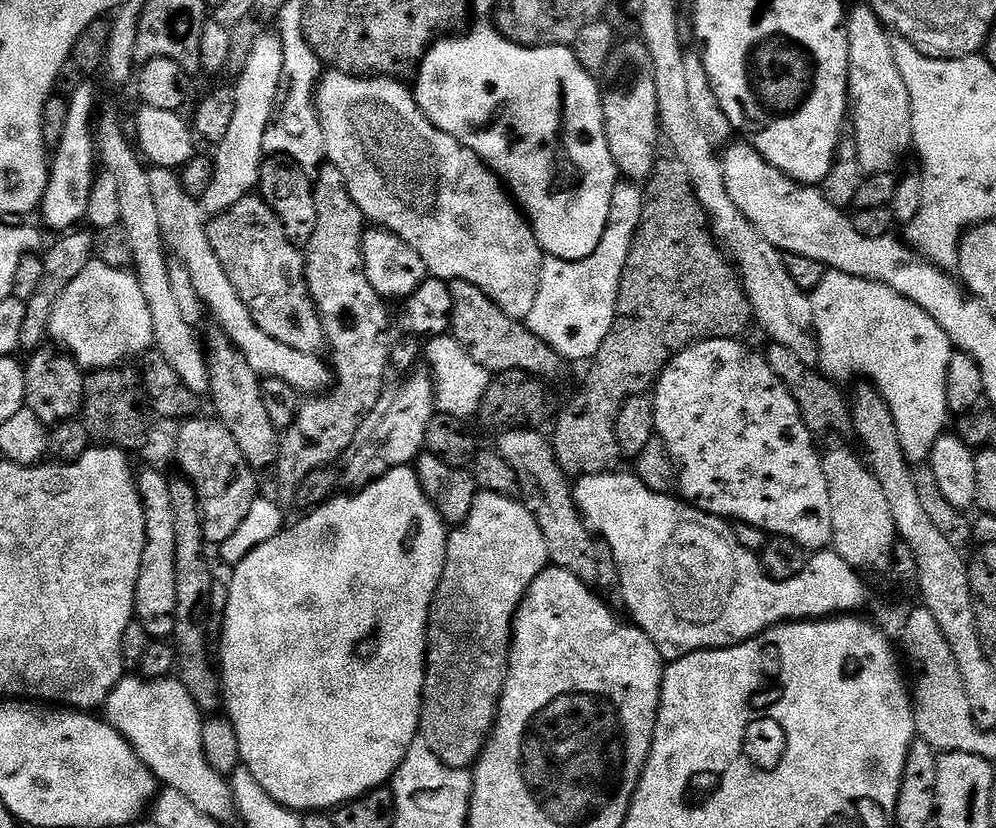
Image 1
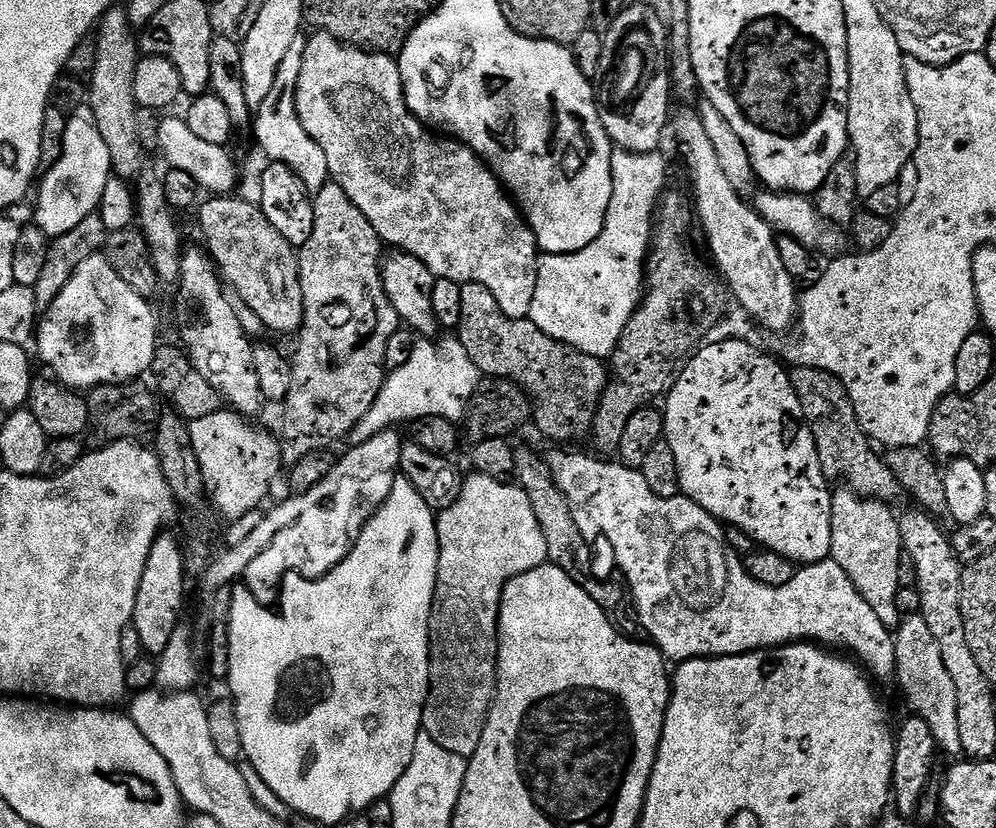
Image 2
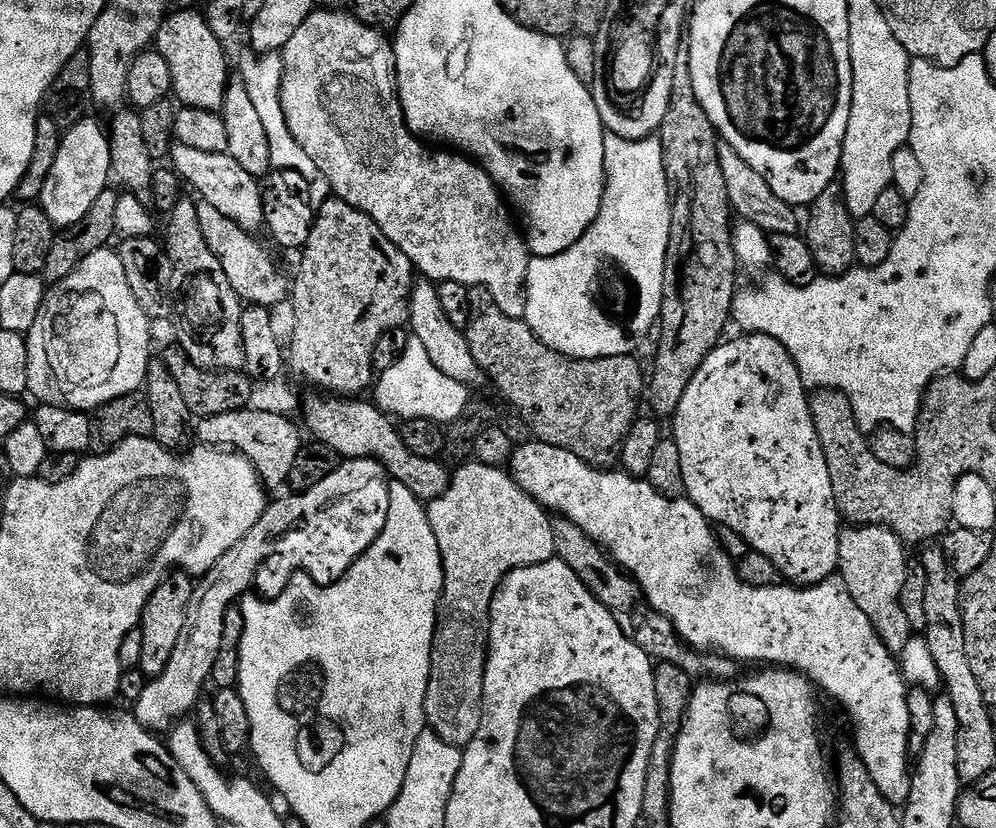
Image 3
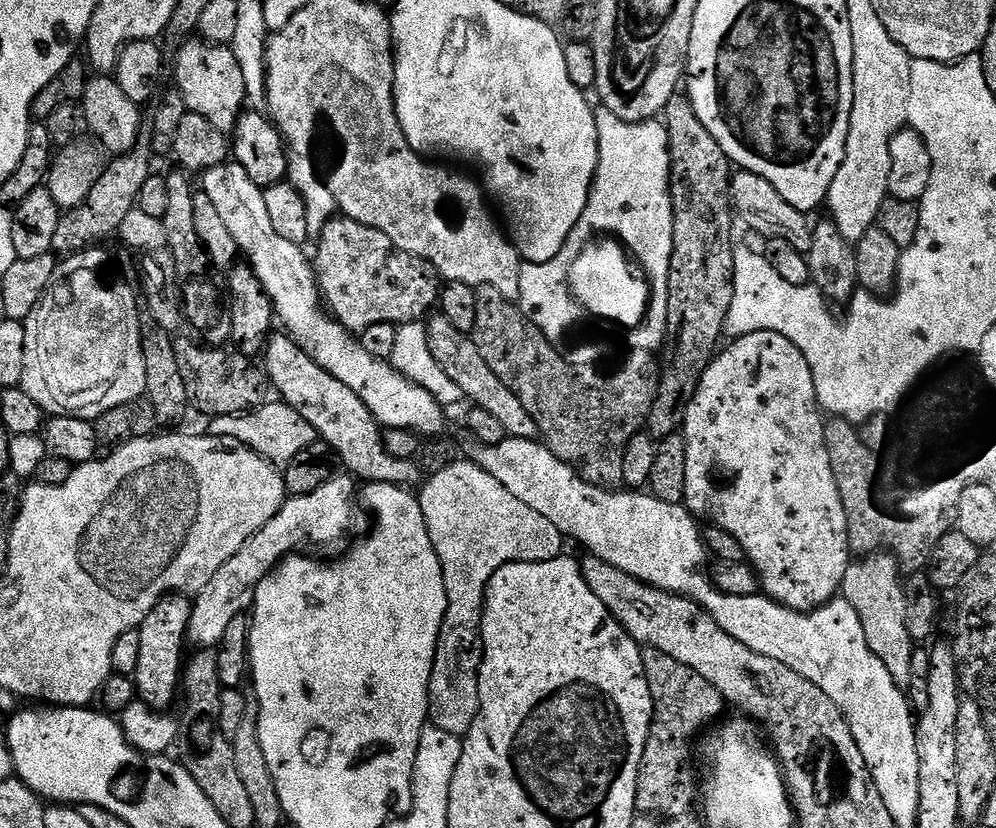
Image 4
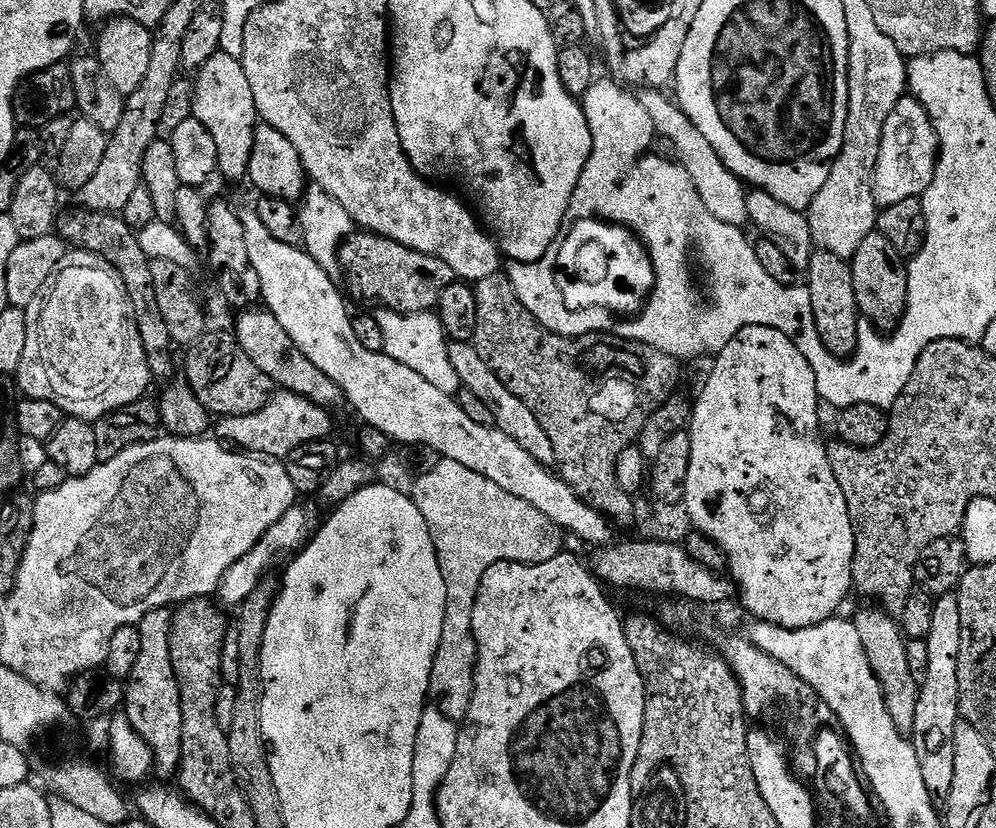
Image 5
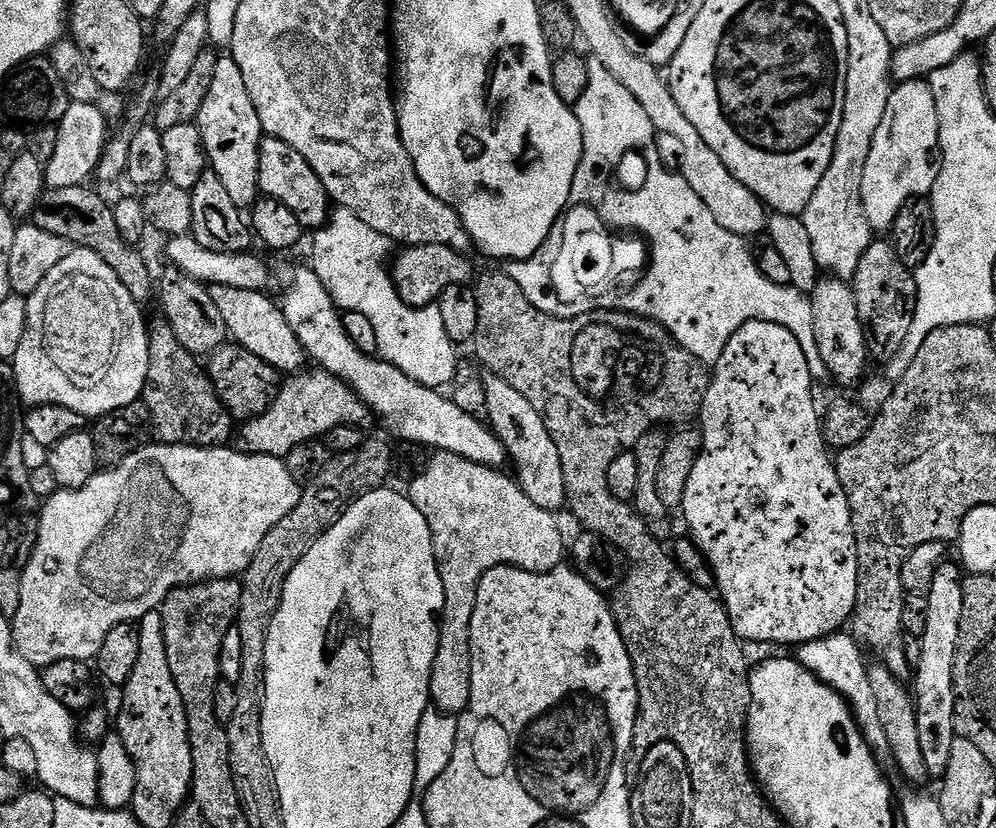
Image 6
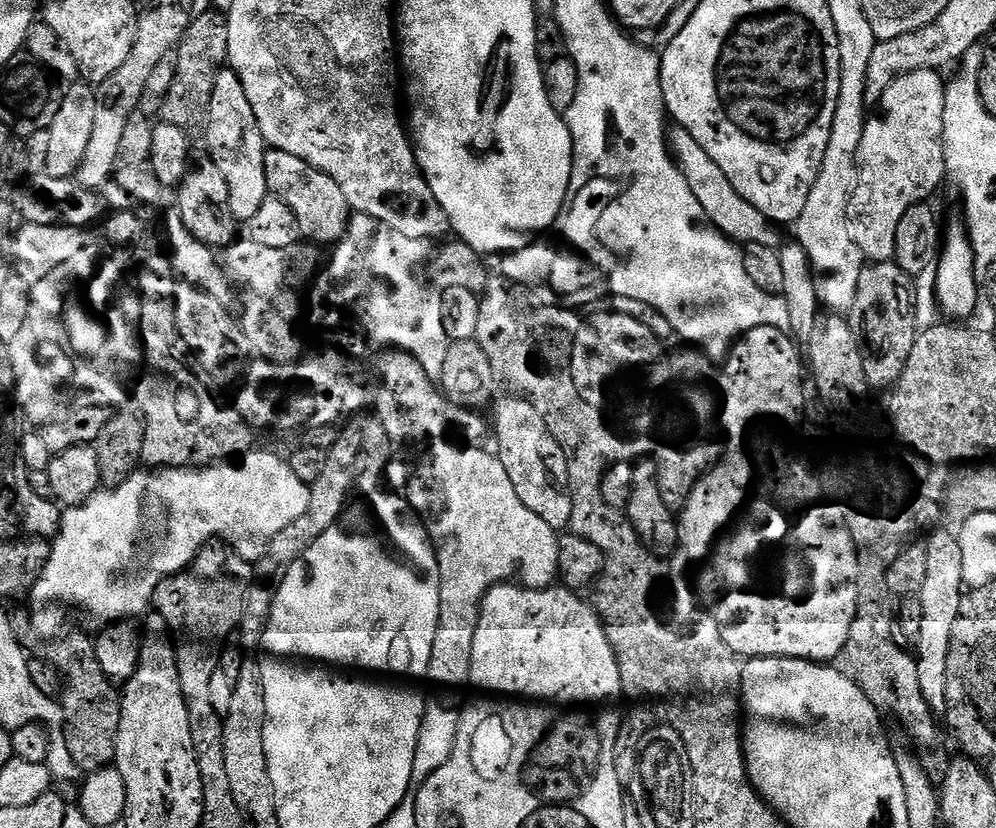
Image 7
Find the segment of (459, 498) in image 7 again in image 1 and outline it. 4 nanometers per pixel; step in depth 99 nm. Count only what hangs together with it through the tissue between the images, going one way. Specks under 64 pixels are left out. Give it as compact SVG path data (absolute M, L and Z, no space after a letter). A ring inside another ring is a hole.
M477 491L468 517L449 531L442 578L428 611L428 663L424 665L424 705L420 711L420 736L446 766L471 769L484 751L504 692L512 622L526 590L549 564L546 538L538 530L534 514L511 496Z

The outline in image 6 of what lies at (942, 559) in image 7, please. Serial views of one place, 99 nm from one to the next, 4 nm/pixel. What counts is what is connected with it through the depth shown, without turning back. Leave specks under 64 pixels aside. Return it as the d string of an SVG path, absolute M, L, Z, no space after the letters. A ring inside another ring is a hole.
M946 562L938 566L934 582L927 594L930 610L926 614L926 634L919 637L921 660L914 667L914 699L918 718L918 743L922 750L922 762L926 762L928 776L943 778L946 766L950 766L950 750L954 750L956 734L956 691L954 690L954 658L958 650L958 638L962 626L962 602L964 601L964 576L959 563Z

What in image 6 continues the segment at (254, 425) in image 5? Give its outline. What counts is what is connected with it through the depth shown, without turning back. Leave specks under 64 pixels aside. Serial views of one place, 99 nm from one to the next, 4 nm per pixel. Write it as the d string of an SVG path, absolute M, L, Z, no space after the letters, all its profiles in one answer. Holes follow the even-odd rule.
M315 370L316 372L301 371L299 374L292 374L280 385L280 393L274 398L274 402L258 418L245 420L235 429L234 447L238 452L246 452L250 456L278 456L286 457L294 446L302 446L302 442L320 440L330 430L343 424L364 426L370 420L368 407L358 398L358 394L349 384L344 384L337 376L331 376L326 371Z

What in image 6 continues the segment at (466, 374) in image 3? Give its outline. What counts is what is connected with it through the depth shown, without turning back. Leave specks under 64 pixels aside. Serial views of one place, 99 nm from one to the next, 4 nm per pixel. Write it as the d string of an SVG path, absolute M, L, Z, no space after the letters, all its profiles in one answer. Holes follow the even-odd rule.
M488 374L483 377L486 388L486 410L488 411L487 423L490 425L497 438L502 442L504 449L508 451L510 464L516 467L514 479L520 489L542 510L553 514L559 513L559 508L565 507L568 495L566 494L566 482L562 474L562 458L558 458L558 446L554 446L554 438L550 438L550 430L546 430L546 422L510 386L510 382L502 382L502 378Z

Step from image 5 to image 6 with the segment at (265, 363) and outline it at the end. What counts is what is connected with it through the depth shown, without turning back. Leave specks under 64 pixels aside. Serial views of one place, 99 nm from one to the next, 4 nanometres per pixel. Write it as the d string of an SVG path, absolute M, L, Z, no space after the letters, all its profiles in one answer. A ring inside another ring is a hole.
M213 284L208 288L208 293L210 298L214 298L214 306L218 306L218 314L222 314L222 322L226 322L229 337L241 348L250 350L250 354L258 354L262 362L270 362L270 366L274 366L274 370L281 374L296 374L305 367L306 353L302 342L298 342L294 330L290 330L290 322L286 322L283 307L277 301L275 304L267 296L267 291L255 292Z

